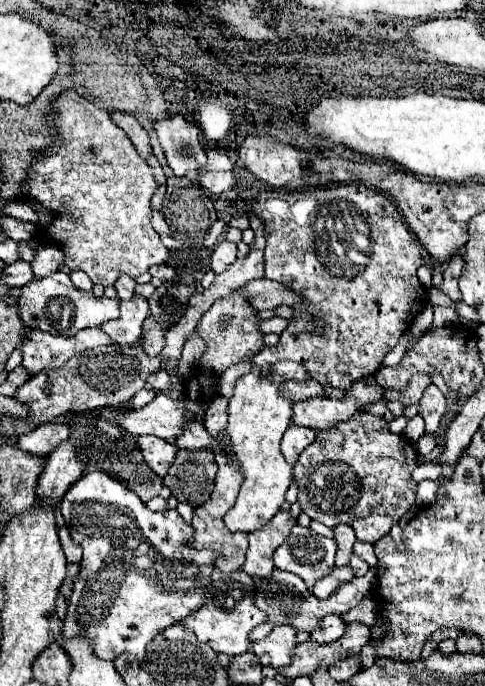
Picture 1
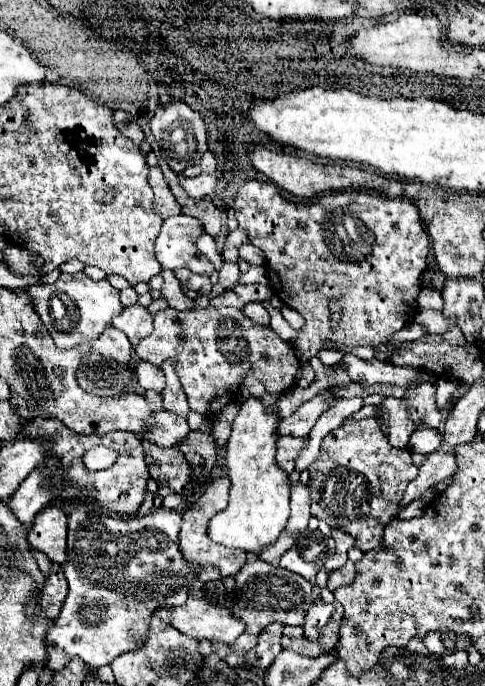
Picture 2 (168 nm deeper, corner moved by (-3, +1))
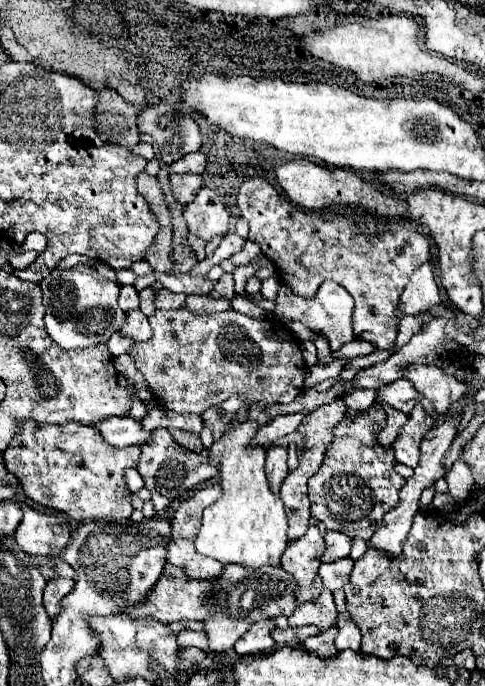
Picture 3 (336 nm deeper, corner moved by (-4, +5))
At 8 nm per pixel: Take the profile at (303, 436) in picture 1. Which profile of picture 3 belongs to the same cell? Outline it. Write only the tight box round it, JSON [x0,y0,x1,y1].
[266,446,290,492]

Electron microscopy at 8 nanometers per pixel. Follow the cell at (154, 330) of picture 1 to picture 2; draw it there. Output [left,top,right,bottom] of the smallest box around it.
[135,308,299,416]

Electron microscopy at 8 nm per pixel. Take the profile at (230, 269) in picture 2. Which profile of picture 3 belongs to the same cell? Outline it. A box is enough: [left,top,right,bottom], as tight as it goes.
[210,272,234,298]

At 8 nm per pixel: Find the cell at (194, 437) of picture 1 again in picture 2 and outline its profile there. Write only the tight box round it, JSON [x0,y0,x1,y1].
[143,412,189,448]

